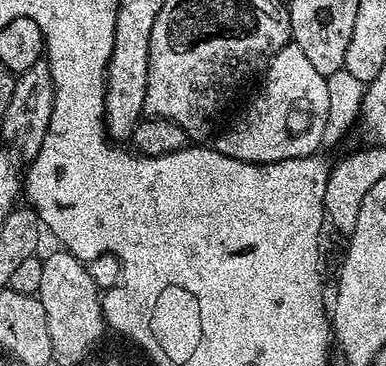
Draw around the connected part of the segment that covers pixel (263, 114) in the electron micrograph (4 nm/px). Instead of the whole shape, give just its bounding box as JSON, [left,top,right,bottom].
[214,44,329,162]

